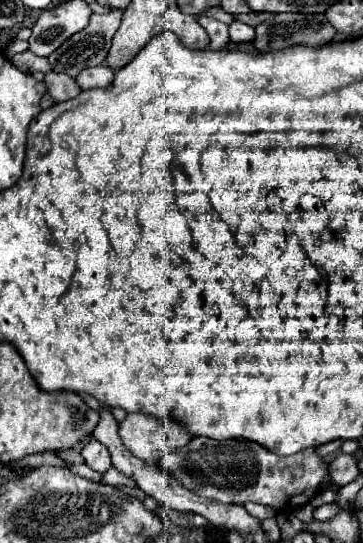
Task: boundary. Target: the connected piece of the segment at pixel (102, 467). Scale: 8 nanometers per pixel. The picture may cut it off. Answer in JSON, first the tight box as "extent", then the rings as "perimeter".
{"extent":[82,439,110,473],"perimeter":[[[90,439],[84,449],[82,449],[82,457],[86,459],[86,465],[98,473],[104,473],[110,467],[110,453],[106,451],[106,447],[102,443],[98,443],[96,439]]]}

